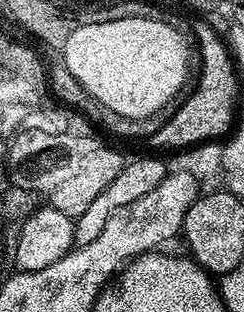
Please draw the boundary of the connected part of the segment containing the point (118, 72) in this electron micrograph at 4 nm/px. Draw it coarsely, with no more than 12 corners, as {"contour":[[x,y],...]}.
{"contour":[[162,18],[75,25],[60,51],[94,101],[143,118],[188,82]]}

